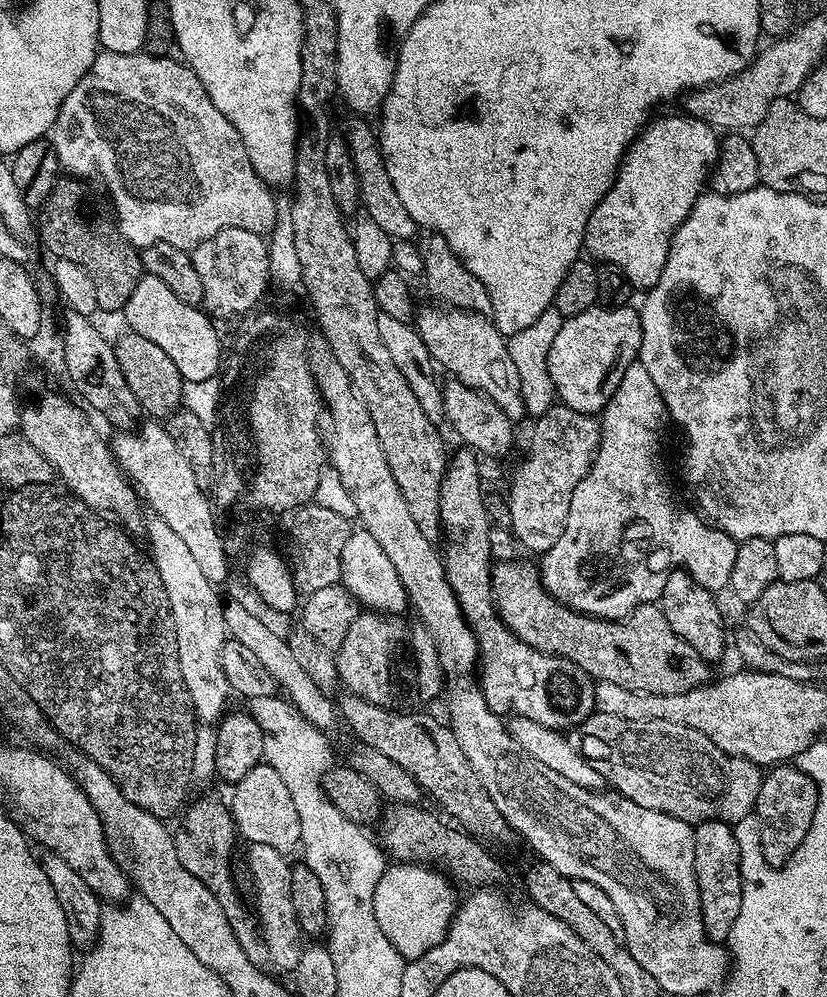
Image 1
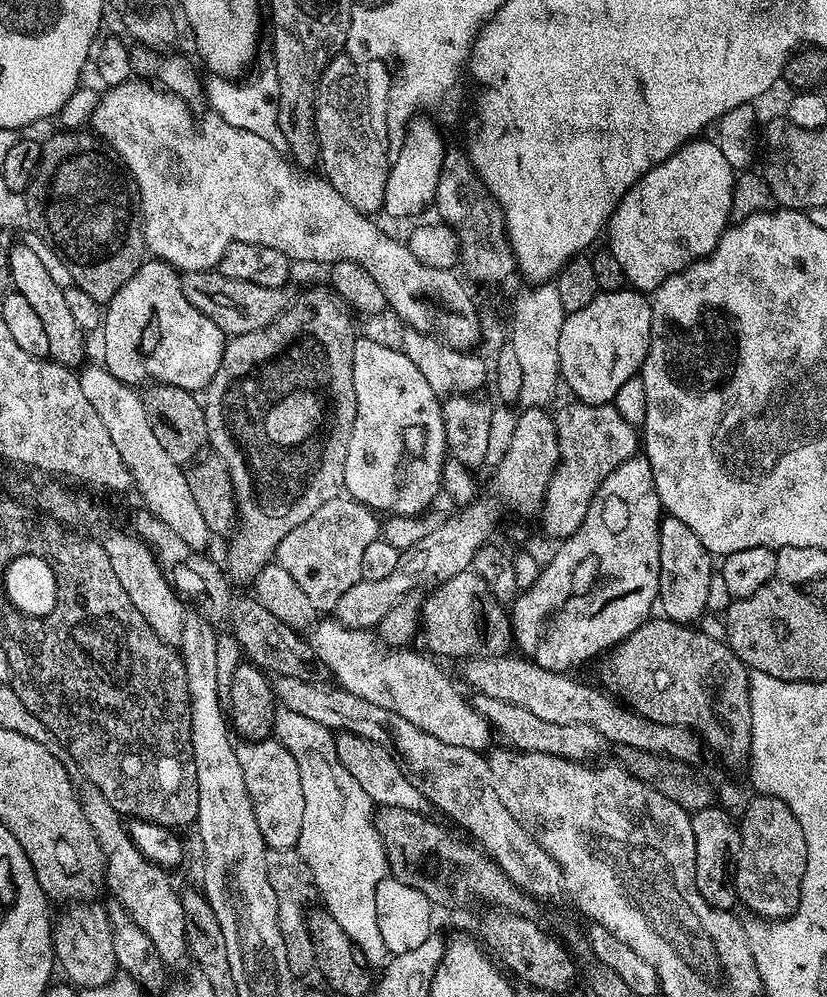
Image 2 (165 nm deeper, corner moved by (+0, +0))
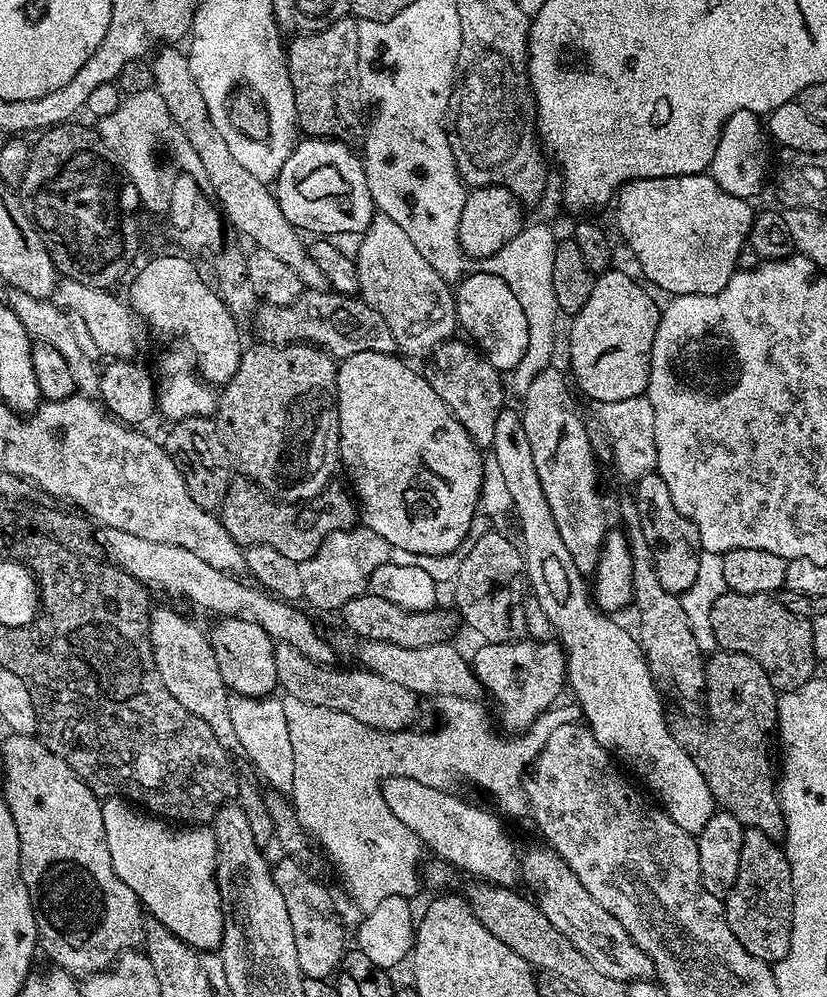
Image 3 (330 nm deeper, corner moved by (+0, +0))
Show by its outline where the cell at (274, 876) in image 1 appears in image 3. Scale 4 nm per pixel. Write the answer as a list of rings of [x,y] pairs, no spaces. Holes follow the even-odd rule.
[[[296,858],[275,861],[272,877],[282,890],[286,910],[290,914],[290,926],[294,926],[294,946],[298,949],[298,966],[310,980],[328,980],[339,969],[344,958],[344,924],[336,913],[332,896],[300,865]]]

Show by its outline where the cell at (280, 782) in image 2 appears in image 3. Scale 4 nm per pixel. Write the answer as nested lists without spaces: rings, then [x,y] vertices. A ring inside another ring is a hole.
[[[232,694],[229,695],[228,705],[239,751],[244,751],[252,759],[256,767],[255,775],[265,785],[268,783],[267,787],[271,791],[291,793],[294,786],[294,746],[290,743],[290,726],[286,726],[283,699],[275,695],[258,697]]]

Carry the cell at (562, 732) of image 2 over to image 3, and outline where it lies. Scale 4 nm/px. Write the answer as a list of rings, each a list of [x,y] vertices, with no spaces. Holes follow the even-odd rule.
[[[277,643],[275,650],[275,669],[278,673],[277,685],[281,691],[300,702],[314,706],[325,706],[338,713],[347,714],[363,725],[385,732],[399,732],[409,729],[419,710],[420,698],[416,692],[407,690],[398,682],[387,681],[381,675],[365,668],[340,670],[333,665],[319,664],[306,659],[300,651],[288,643]]]

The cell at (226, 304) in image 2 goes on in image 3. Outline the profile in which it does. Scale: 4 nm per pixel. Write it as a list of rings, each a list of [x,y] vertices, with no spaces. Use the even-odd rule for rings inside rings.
[[[309,288],[287,306],[263,303],[254,314],[261,339],[277,347],[307,343],[321,348],[333,359],[341,360],[354,354],[397,351],[397,343],[386,318],[359,297],[344,296],[329,289]]]

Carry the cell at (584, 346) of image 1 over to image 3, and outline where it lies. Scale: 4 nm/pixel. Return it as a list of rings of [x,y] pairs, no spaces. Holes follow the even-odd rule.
[[[609,270],[597,275],[596,285],[594,290],[590,290],[586,306],[571,317],[572,329],[568,332],[571,379],[574,384],[576,379],[575,387],[580,387],[600,406],[647,393],[654,334],[658,330],[662,311],[661,305],[652,301],[651,294],[647,292],[649,289],[639,279],[636,281],[634,277],[616,271]]]

